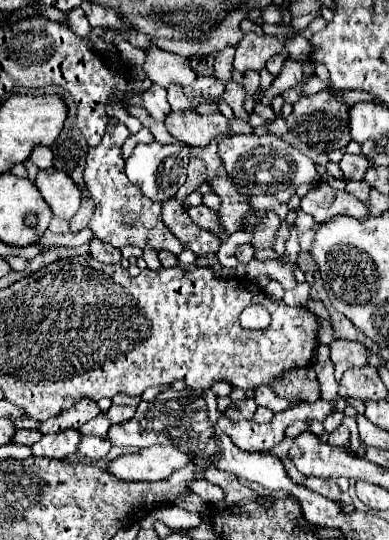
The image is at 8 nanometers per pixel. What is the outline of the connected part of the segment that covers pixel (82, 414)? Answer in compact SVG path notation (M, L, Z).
M82 400L78 402L78 406L72 406L70 410L49 418L38 424L38 430L42 434L50 434L50 432L62 432L62 430L70 430L70 428L78 428L84 422L96 418L98 414L102 414L102 410L96 406L94 400Z

